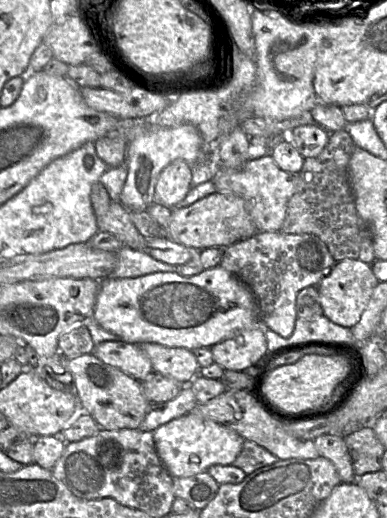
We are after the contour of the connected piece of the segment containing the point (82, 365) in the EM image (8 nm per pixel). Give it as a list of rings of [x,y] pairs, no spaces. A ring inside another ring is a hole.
[[[93,353],[68,359],[68,367],[80,411],[88,413],[101,429],[139,429],[150,404],[143,394],[141,382],[104,363]]]

